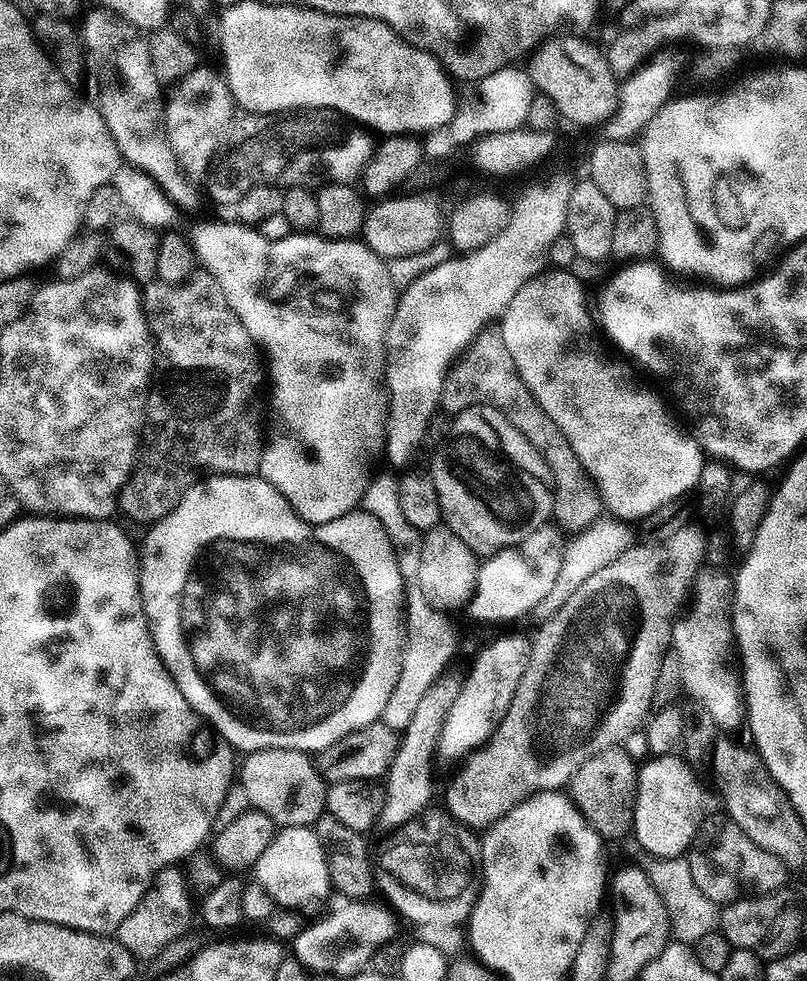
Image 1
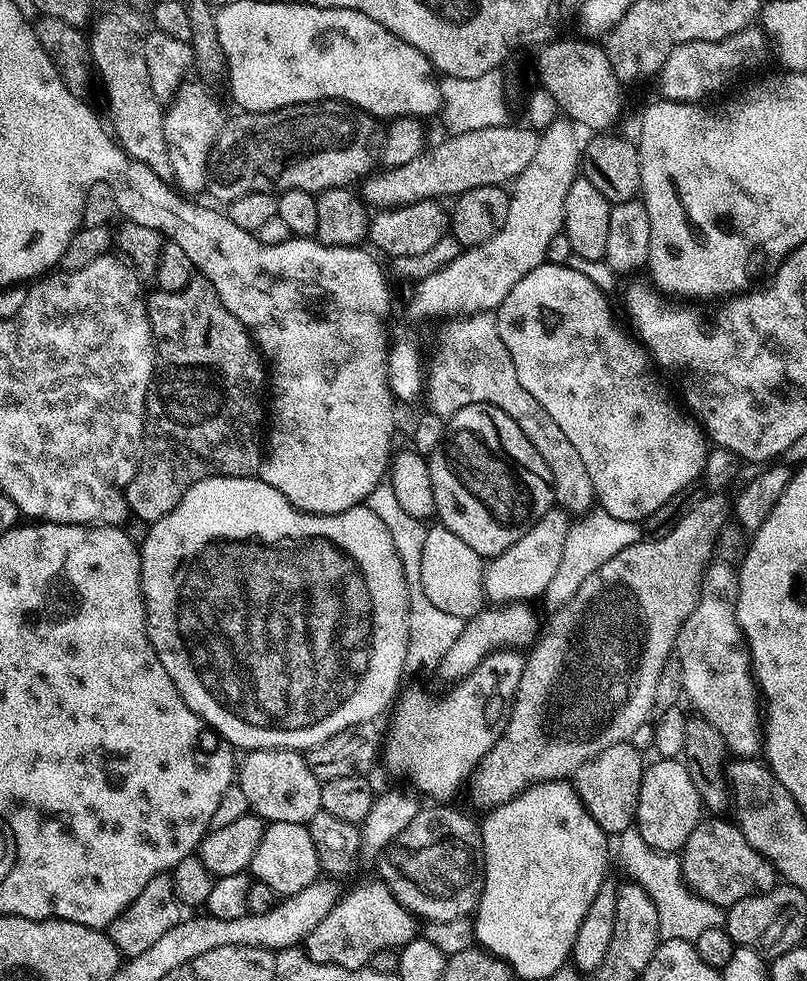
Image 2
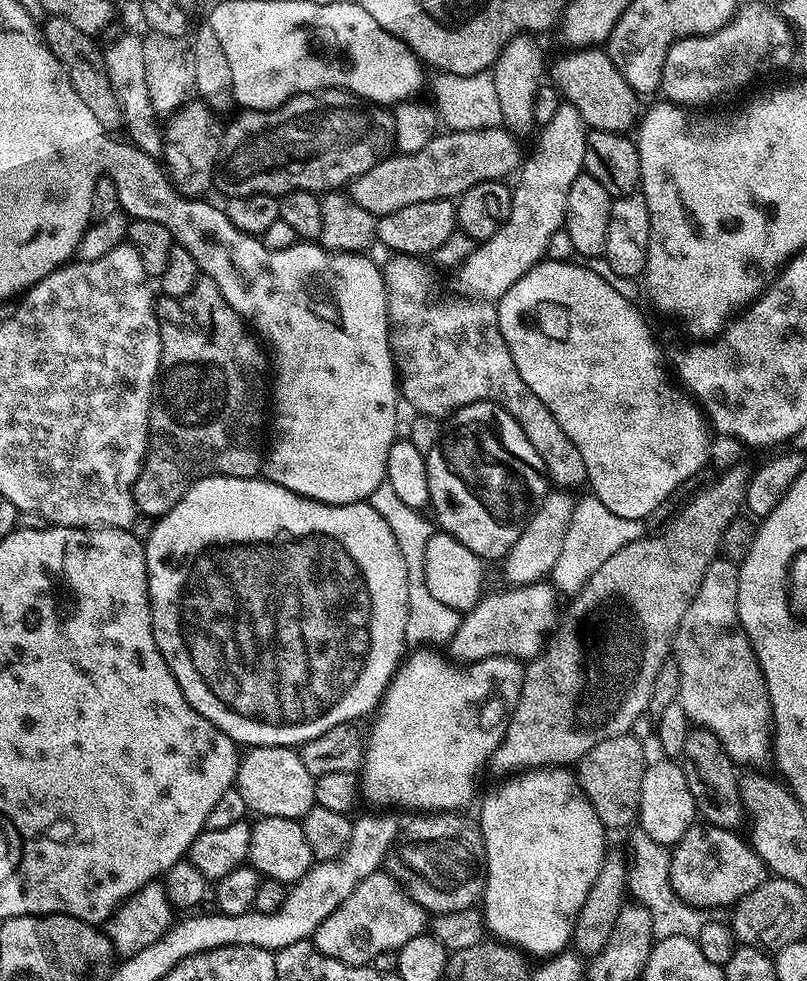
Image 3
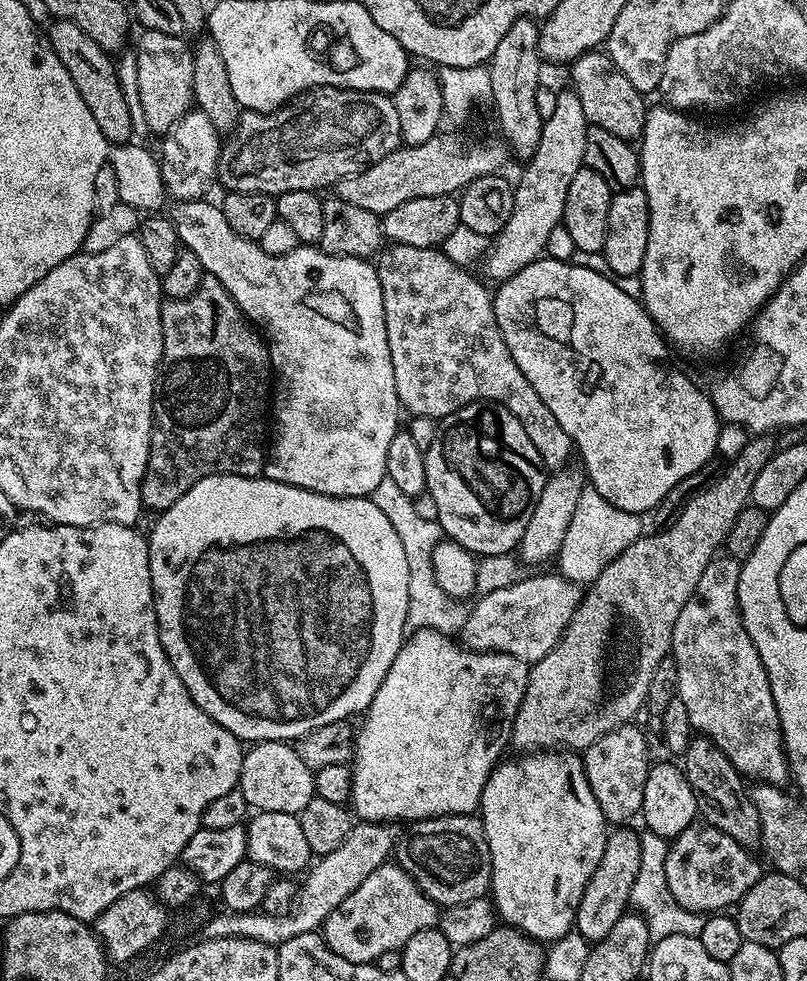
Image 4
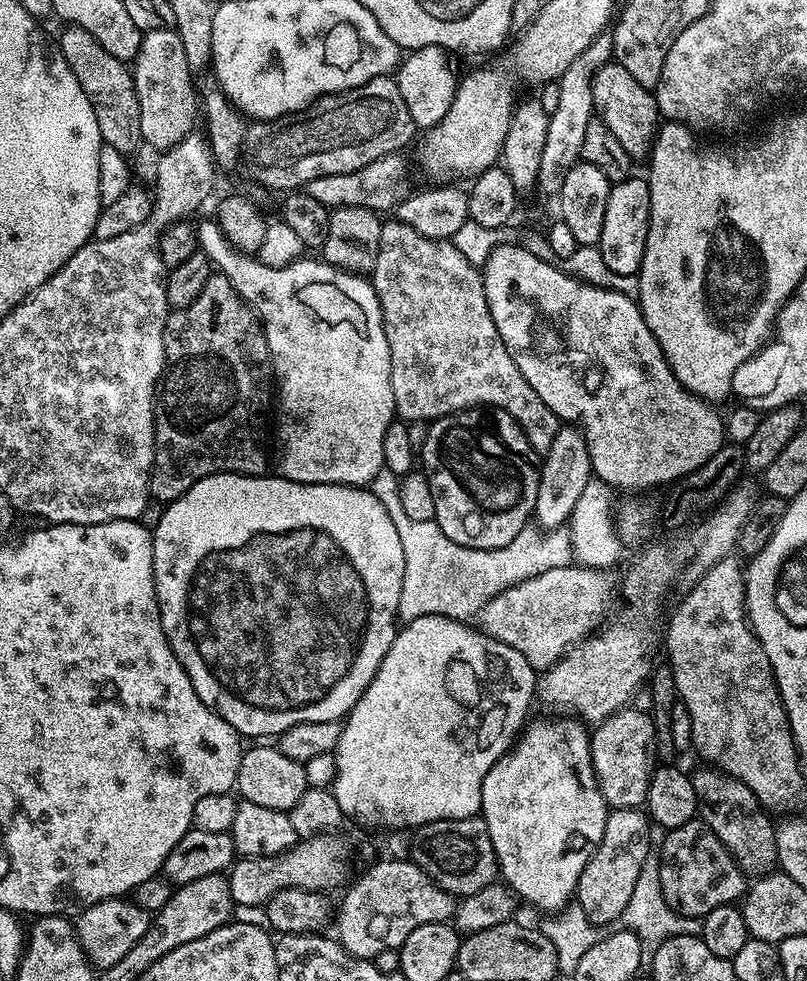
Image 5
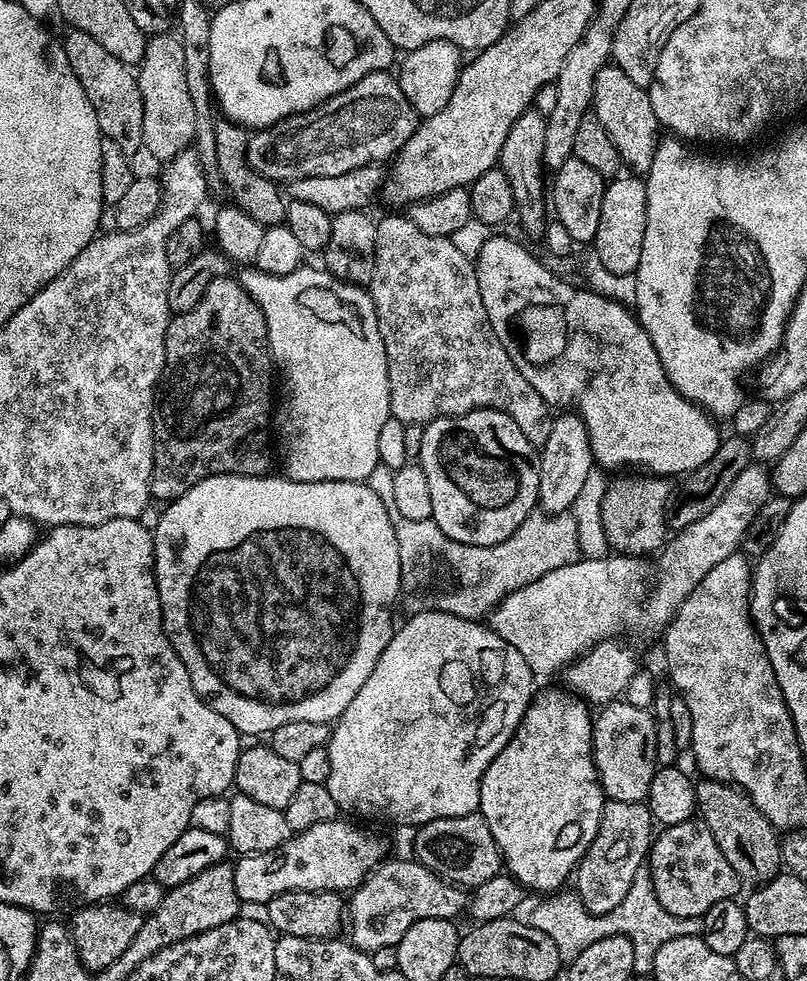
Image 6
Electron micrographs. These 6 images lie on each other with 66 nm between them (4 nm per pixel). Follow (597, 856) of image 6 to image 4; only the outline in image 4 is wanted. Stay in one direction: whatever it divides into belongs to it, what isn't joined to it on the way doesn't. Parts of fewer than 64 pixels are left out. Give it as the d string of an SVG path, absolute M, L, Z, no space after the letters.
M620 826L609 831L608 841L602 850L602 858L590 882L586 882L582 902L576 911L574 931L589 942L606 938L606 934L614 930L618 918L622 918L629 911L634 878L638 878L640 865L640 832L636 830L631 832L630 829L628 826Z

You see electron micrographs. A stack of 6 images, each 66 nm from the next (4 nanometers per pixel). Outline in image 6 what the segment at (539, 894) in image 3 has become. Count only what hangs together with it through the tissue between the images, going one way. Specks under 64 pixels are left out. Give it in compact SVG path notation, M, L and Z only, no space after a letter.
M548 688L545 692L537 691L533 695L528 709L524 711L524 717L522 717L519 726L514 730L510 742L506 742L506 746L498 754L498 758L494 758L494 762L490 762L490 766L482 778L478 812L490 826L490 834L494 834L494 842L500 851L503 867L519 884L524 885L525 889L532 891L533 888L536 892L544 892L540 894L552 894L560 890L560 887L564 884L564 879L567 876L569 879L573 875L576 865L579 864L581 858L586 854L586 850L591 846L598 834L600 815L604 809L606 797L596 773L596 763L592 760L592 722L594 716L591 711L589 713L588 711L590 711L589 705L581 700L579 696L567 690L559 692L556 688Z

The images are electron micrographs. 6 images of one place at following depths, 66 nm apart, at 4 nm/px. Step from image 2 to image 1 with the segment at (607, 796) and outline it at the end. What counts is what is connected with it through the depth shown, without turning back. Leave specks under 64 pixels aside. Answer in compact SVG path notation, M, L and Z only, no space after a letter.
M617 746L594 754L594 758L586 758L566 785L571 804L584 816L585 823L605 841L629 835L632 807L636 801L637 775L637 761Z

